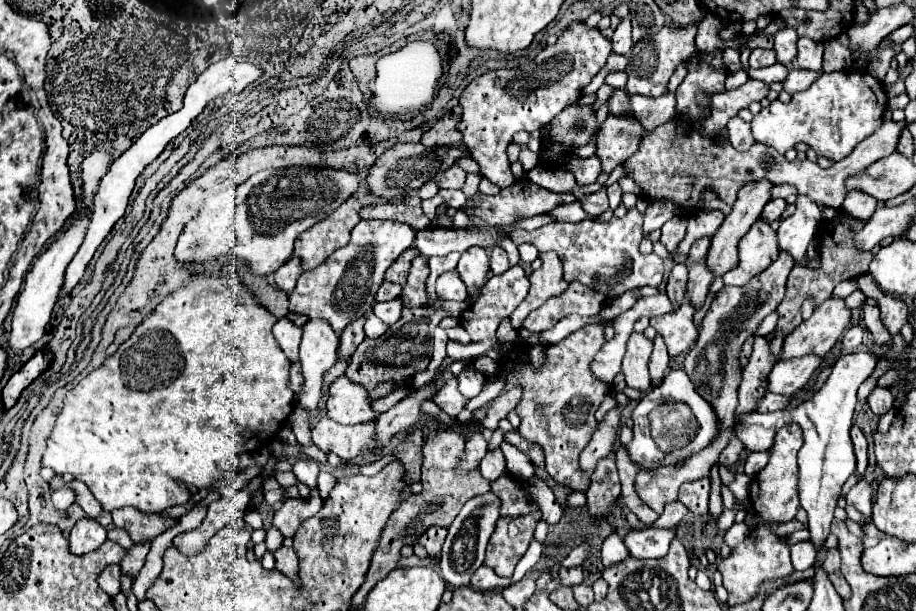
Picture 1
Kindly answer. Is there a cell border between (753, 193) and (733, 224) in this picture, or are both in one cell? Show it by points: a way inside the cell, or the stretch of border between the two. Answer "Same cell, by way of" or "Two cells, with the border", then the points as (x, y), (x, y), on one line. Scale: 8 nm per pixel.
Same cell, by way of (738, 208)

